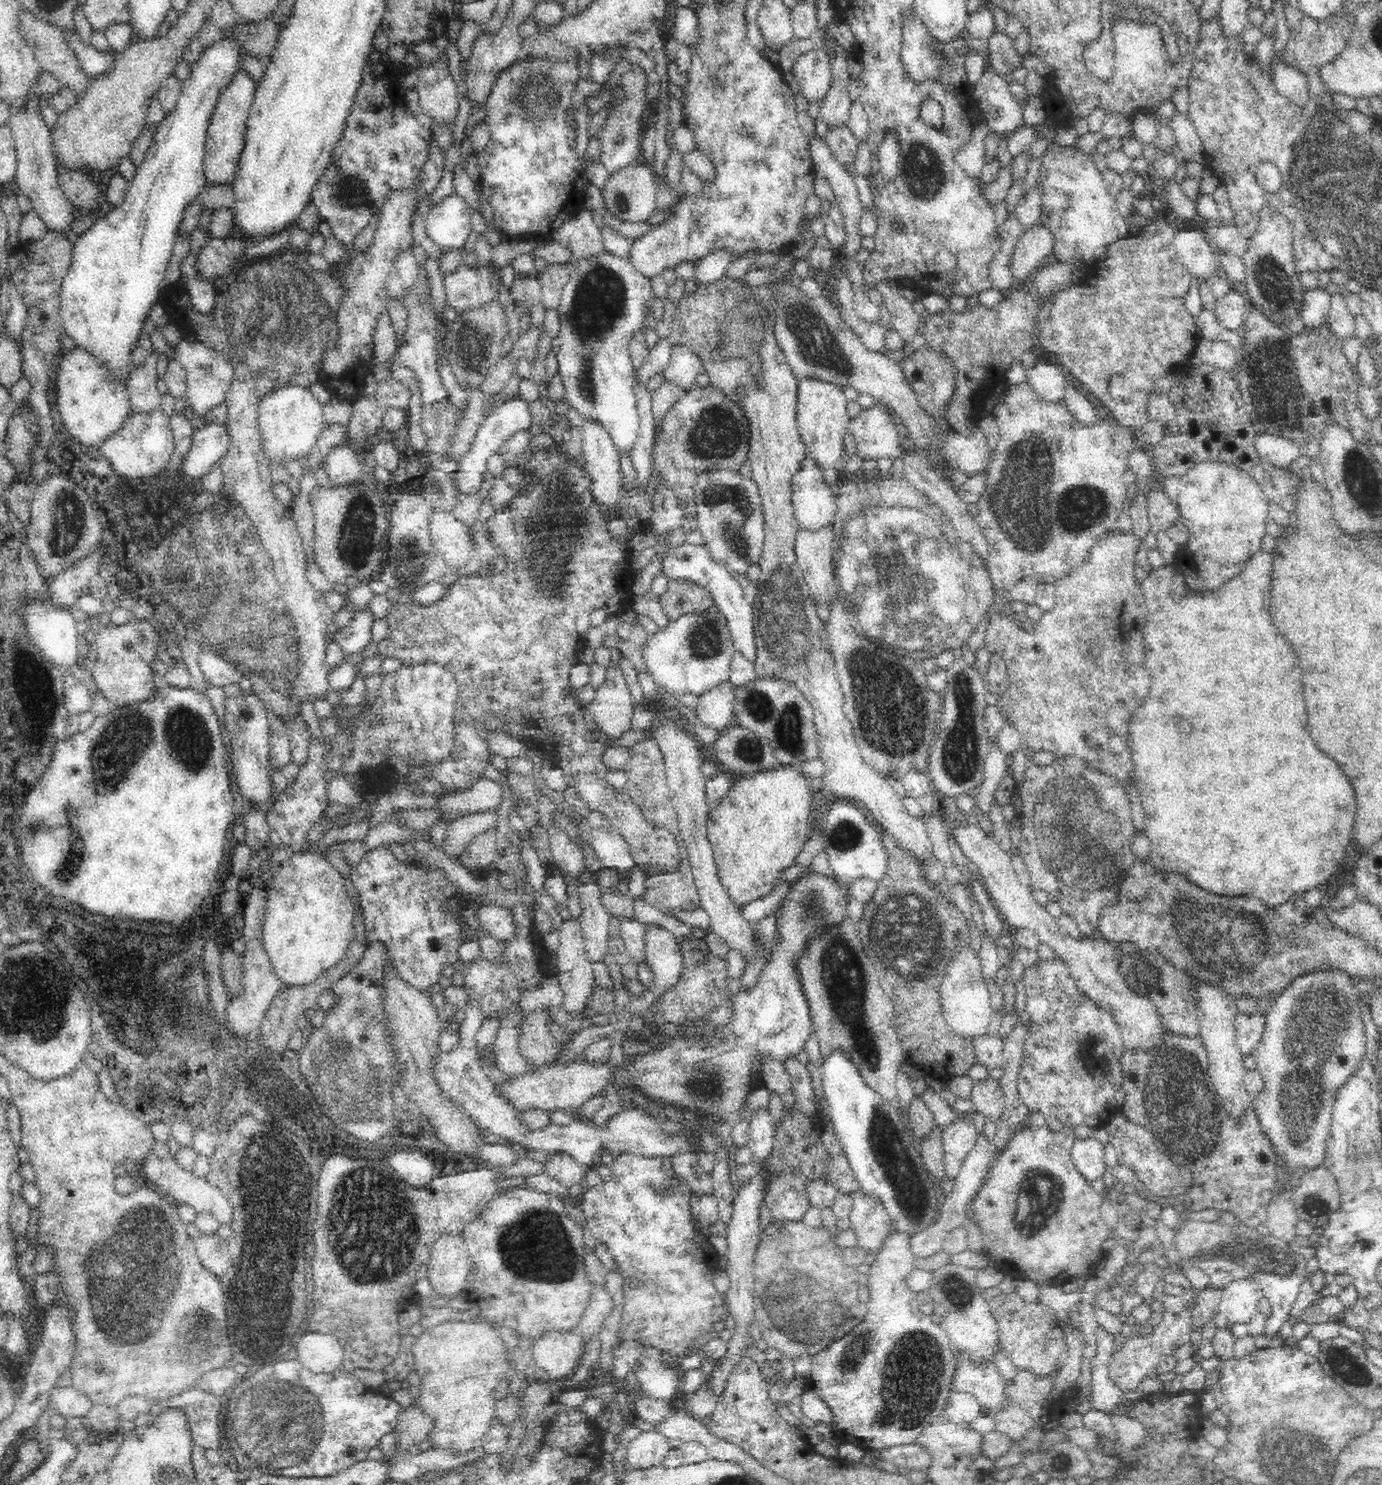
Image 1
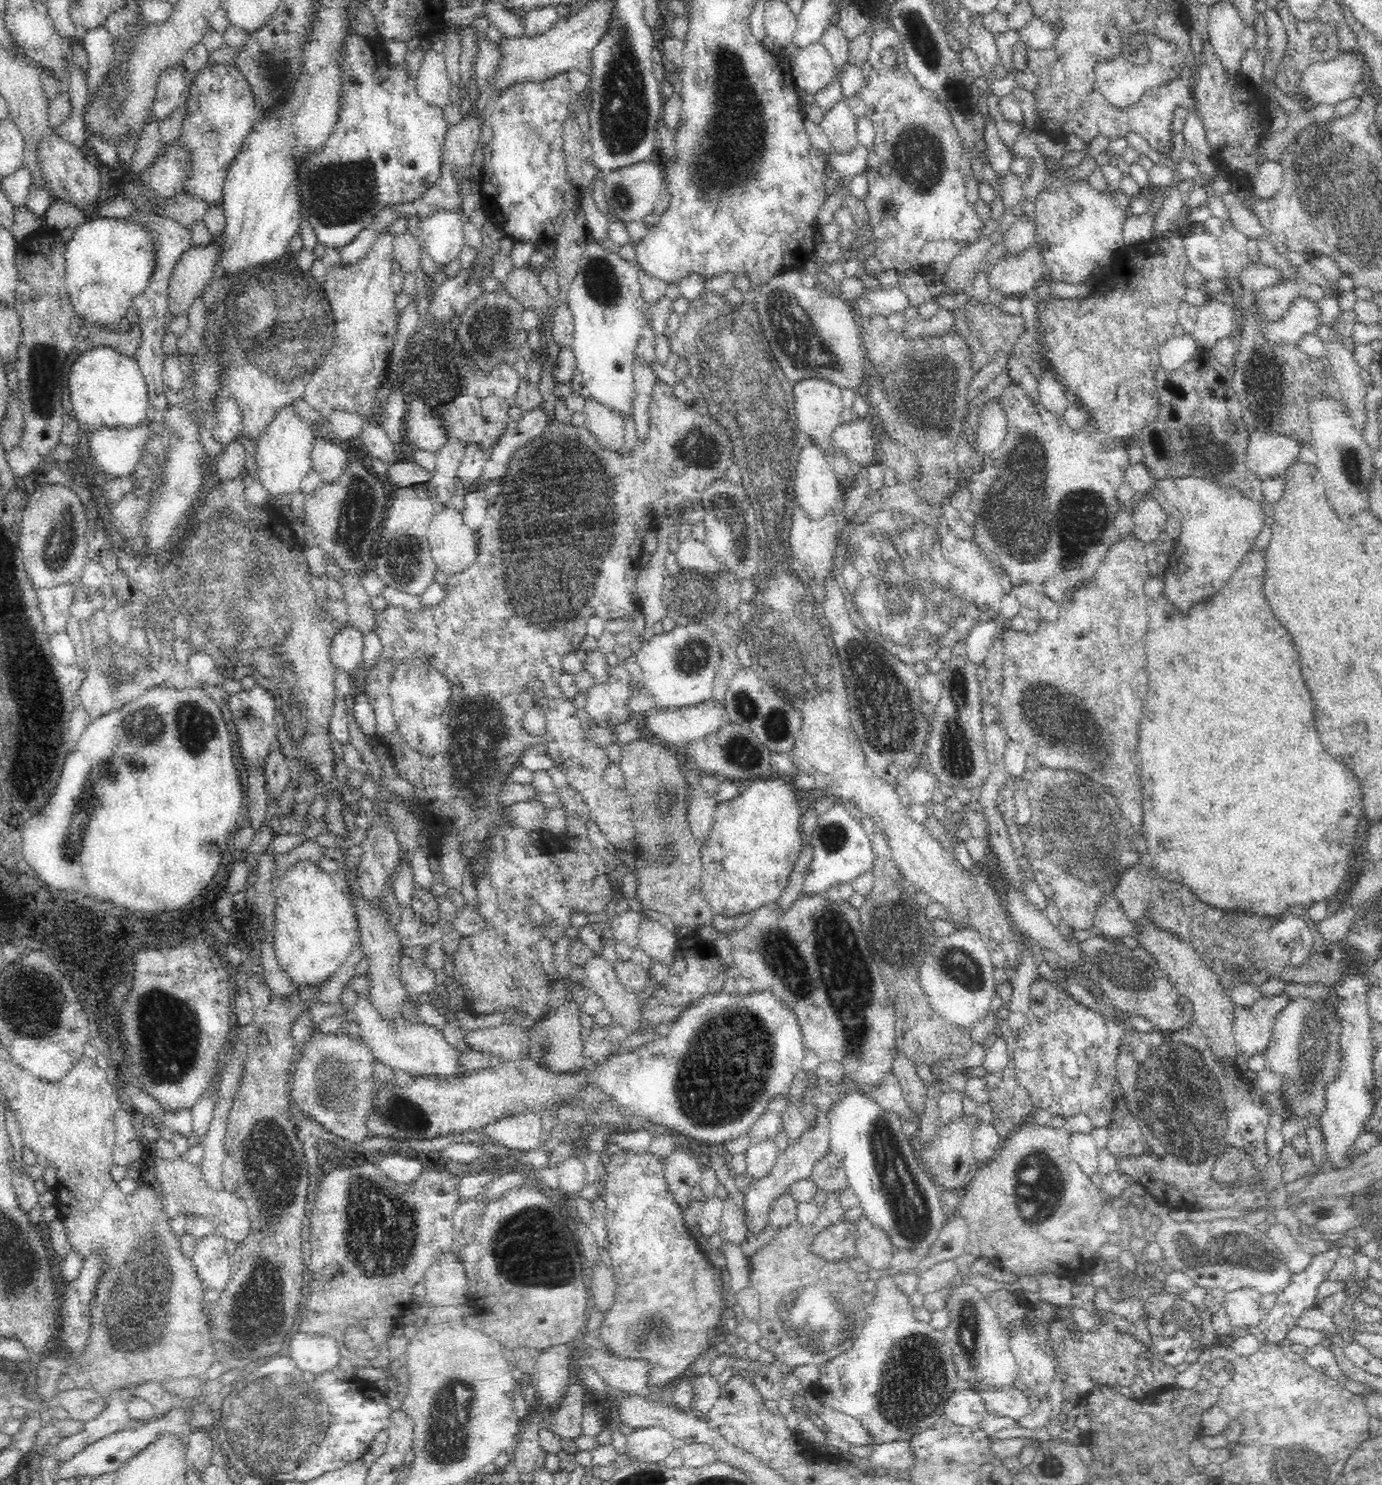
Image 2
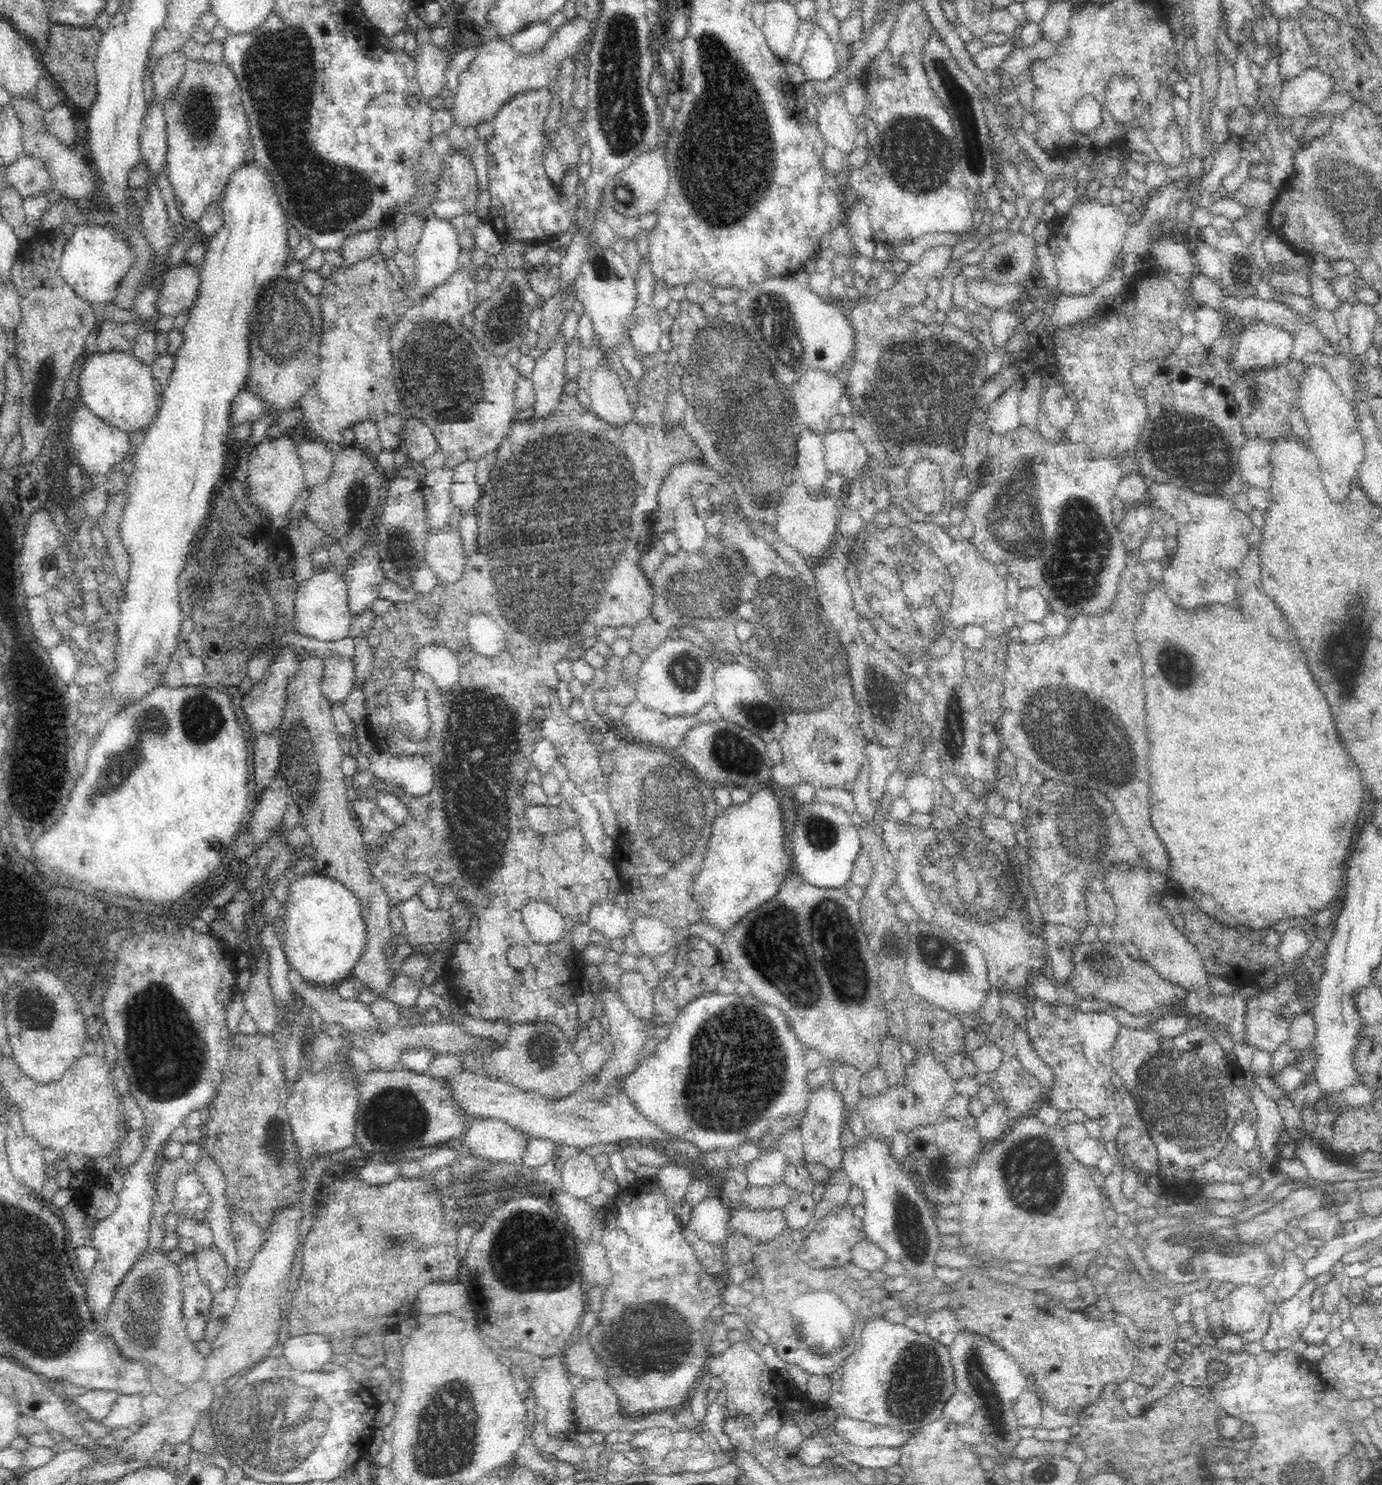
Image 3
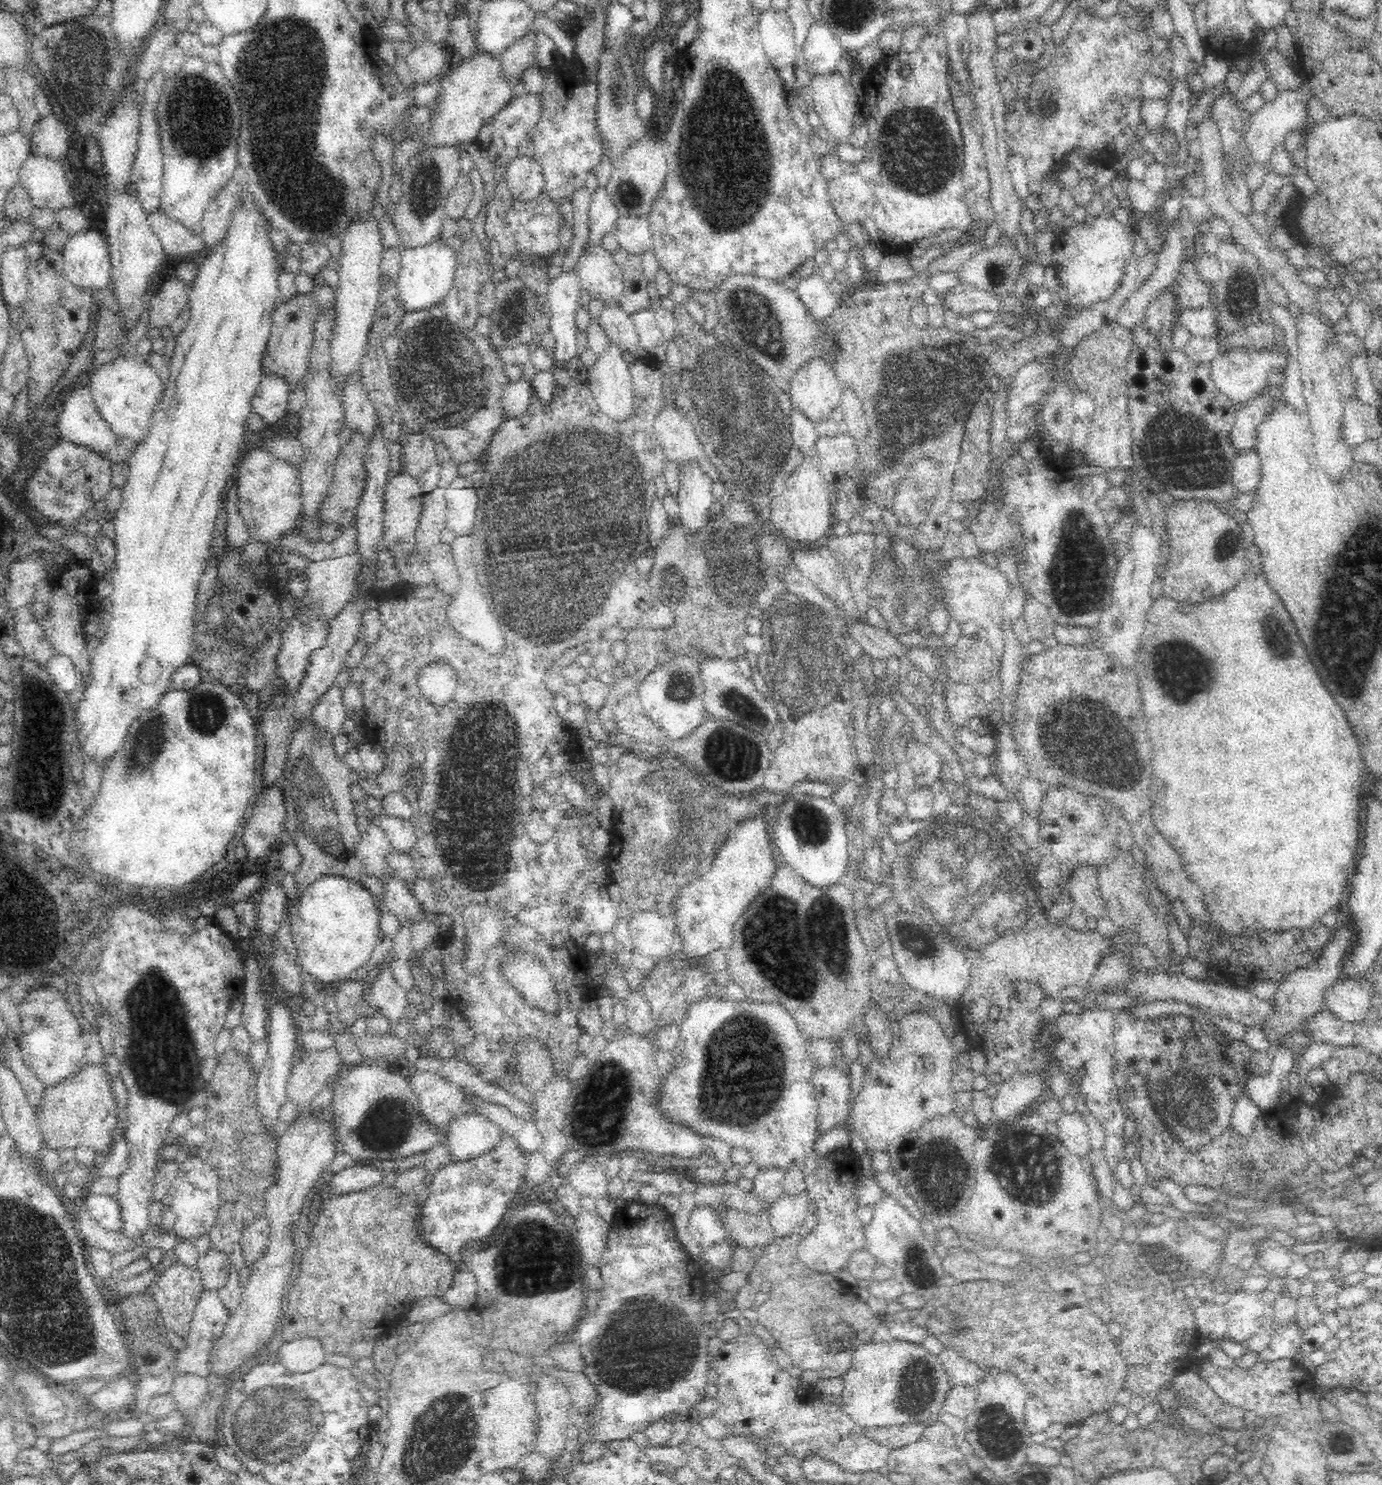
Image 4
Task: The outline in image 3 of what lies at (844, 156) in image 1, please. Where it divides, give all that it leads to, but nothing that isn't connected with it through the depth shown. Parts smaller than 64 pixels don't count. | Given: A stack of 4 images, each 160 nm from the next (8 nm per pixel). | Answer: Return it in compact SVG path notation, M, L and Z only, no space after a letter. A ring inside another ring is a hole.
M843 89L826 93L818 110L817 125L823 138L838 150L850 153L859 132L858 118L850 114Z

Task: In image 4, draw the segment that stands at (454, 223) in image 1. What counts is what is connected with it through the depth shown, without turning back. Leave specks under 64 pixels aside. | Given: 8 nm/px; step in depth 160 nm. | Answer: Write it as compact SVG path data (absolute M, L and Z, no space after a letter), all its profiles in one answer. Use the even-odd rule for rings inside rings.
M443 234L428 246L418 248L407 247L401 252L401 267L396 280L396 292L399 294L399 302L403 310L418 312L428 310L434 304L438 304L446 298L452 288L455 279L455 251L449 245L448 238Z

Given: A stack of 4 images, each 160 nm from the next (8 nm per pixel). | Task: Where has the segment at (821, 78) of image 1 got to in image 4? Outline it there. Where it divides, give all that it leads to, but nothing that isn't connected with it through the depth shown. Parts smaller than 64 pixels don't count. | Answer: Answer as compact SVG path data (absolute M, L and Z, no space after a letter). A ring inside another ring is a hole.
M814 22L803 46L803 59L806 66L816 72L836 70L836 62L840 58L838 40L834 40L832 30L822 22Z

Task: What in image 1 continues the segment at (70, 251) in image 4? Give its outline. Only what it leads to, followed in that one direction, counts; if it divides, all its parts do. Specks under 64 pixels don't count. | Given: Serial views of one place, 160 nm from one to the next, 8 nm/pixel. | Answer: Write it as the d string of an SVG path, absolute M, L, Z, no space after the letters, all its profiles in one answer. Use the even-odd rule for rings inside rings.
M224 38L218 45L206 49L201 55L201 58L195 64L191 64L190 78L186 78L182 86L182 92L174 110L164 118L164 122L158 126L156 132L153 134L153 141L151 145L147 148L145 152L144 160L136 167L134 178L130 180L130 186L126 190L126 194L123 203L115 207L113 210L104 214L102 218L99 218L86 230L81 232L76 240L73 242L71 248L71 263L68 267L66 276L62 281L62 290L60 292L60 319L62 319L62 327L64 327L64 335L70 336L73 339L76 346L80 346L90 353L102 357L102 361L106 362L106 366L112 369L113 374L118 376L123 376L123 378L129 377L131 364L129 358L131 353L131 348L133 347L133 342L138 338L138 335L142 332L144 322L146 322L146 317L150 308L157 303L160 303L159 290L160 283L165 275L165 268L168 264L173 244L175 243L175 236L177 234L177 226L179 222L183 219L185 214L186 206L192 202L193 198L203 190L207 183L203 179L203 160L205 157L205 144L207 135L207 124L208 117L210 116L211 110L214 108L216 99L218 98L219 90L226 86L226 83L230 80L231 74L239 68L238 57L242 55L238 51L238 47L234 43L230 43L228 39Z

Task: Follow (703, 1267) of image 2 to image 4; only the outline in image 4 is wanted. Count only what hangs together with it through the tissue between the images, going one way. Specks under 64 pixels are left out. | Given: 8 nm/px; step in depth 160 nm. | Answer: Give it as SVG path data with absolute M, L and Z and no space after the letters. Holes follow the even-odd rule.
M628 1201L623 1208L617 1208L599 1270L603 1289L598 1293L602 1294L602 1302L606 1304L602 1306L600 1302L595 1311L584 1311L584 1316L576 1322L576 1332L572 1332L573 1340L579 1345L584 1359L583 1374L598 1391L598 1402L590 1411L585 1427L590 1431L592 1442L608 1444L628 1440L632 1434L643 1432L666 1414L691 1416L705 1397L704 1388L708 1383L707 1343L711 1339L707 1338L706 1330L702 1330L702 1302L706 1282L698 1263L682 1249L683 1245L675 1236L674 1224L660 1204ZM619 1304L622 1304L622 1309L619 1309ZM602 1309L606 1312L602 1312ZM611 1312L614 1312L613 1316ZM596 1324L609 1325L607 1330L600 1330ZM629 1327L632 1327L631 1330Z

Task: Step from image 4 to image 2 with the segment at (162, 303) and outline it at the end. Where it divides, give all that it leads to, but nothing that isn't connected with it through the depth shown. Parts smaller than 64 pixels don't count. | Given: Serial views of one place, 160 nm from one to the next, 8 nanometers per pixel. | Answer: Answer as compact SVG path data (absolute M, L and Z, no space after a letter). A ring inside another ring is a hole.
M213 241L207 246L195 246L182 254L174 265L169 280L167 311L174 316L188 312L190 306L215 273L219 250Z

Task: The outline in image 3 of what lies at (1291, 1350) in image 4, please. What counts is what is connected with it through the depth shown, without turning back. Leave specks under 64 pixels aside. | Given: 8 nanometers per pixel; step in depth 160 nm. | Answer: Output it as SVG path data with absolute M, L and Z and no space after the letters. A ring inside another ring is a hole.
M1316 1277L1309 1278L1302 1286L1302 1290L1292 1298L1292 1302L1282 1302L1282 1308L1278 1308L1270 1318L1270 1328L1266 1336L1262 1338L1264 1349L1270 1353L1290 1349L1292 1344L1301 1340L1312 1310L1310 1300L1317 1287Z

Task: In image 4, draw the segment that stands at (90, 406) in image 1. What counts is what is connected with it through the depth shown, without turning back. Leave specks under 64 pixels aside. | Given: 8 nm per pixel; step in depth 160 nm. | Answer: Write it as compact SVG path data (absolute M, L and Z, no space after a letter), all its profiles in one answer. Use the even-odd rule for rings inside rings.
M120 357L99 368L90 369L86 377L91 382L92 397L99 414L119 438L130 438L140 445L149 438L151 422L158 413L165 392L165 381L144 360L135 357Z

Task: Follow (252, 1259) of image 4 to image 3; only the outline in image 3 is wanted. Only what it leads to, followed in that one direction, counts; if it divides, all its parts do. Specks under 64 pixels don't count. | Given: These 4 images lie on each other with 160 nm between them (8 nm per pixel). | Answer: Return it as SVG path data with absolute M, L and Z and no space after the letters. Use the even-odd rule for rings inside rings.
M242 1213L232 1214L231 1231L234 1235L235 1248L238 1255L239 1272L245 1271L252 1262L252 1259L261 1249L266 1232L252 1220L251 1216L242 1216Z

